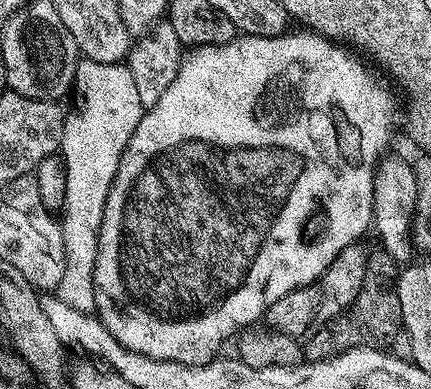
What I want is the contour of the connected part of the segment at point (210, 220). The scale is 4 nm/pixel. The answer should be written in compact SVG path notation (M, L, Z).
M299 29L296 35L291 34L284 33L273 37L240 34L237 41L231 43L196 46L194 49L188 50L182 56L177 69L177 77L173 77L173 85L169 85L169 89L165 89L165 93L161 93L161 101L157 101L157 105L144 110L137 129L133 129L133 137L129 137L129 145L123 151L119 168L113 177L113 185L109 189L109 197L105 201L105 213L101 217L97 261L95 262L95 302L93 304L97 317L103 322L105 329L109 329L109 333L113 333L115 340L126 351L144 355L149 359L157 359L168 363L183 363L192 369L203 367L222 352L219 350L222 349L223 342L226 339L233 338L242 327L247 327L250 323L257 322L258 319L260 322L266 316L268 309L273 305L277 305L277 301L281 301L281 297L285 297L294 291L300 291L305 285L312 283L314 279L322 277L332 261L339 256L341 249L345 249L351 243L359 243L362 240L362 235L369 231L372 226L371 210L373 209L375 166L381 158L379 150L386 145L387 138L391 135L391 107L387 104L387 97L375 88L375 83L367 76L366 69L358 63L360 60L352 57L352 54L342 46L336 45L330 39L324 39L323 36L316 35L307 29Z

